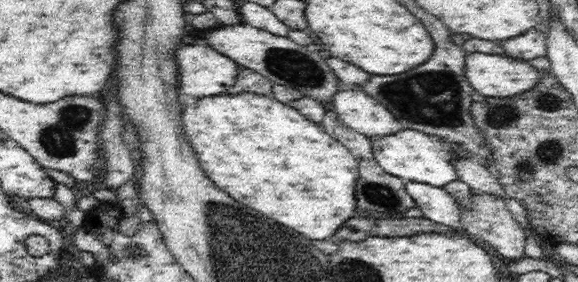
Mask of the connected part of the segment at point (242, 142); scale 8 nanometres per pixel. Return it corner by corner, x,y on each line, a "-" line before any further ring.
268,92
225,93
187,105
183,109
185,137
191,141
199,165
221,191
309,239
327,239
355,213
355,159
339,141
325,133
321,123
305,119
297,109
267,95

